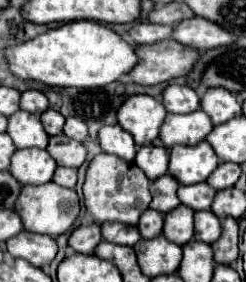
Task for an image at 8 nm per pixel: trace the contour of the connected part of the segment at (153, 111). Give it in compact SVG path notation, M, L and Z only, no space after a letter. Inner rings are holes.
M128 96L118 110L118 124L134 136L138 146L152 144L158 138L166 110L152 96Z

